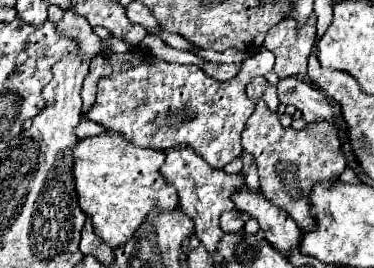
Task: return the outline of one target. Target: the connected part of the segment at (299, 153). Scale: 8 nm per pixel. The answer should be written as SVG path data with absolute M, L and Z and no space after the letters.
M258 100L256 110L248 118L246 128L242 132L242 148L250 152L256 160L260 192L268 200L278 204L282 210L286 210L302 232L314 230L316 224L314 218L310 216L310 196L308 196L314 182L320 180L334 182L346 168L336 128L332 128L326 120L310 122L304 130L284 128L280 124L278 114L274 114L264 100Z

